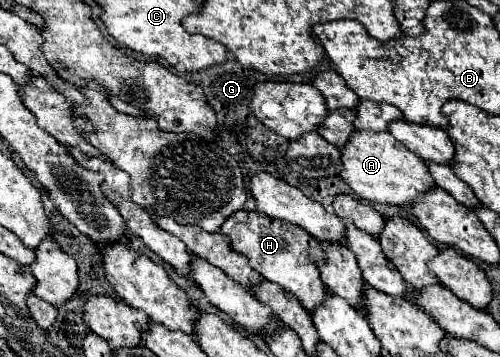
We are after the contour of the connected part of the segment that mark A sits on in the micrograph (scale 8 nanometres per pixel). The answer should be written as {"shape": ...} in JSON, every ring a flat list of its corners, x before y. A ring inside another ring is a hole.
{"shape":[[356,131,342,151,342,173,340,177,352,187,352,191,368,203,390,203,410,207,418,195,430,193,436,183,428,171,428,163,414,155,410,149,400,145,390,133,364,133]]}

